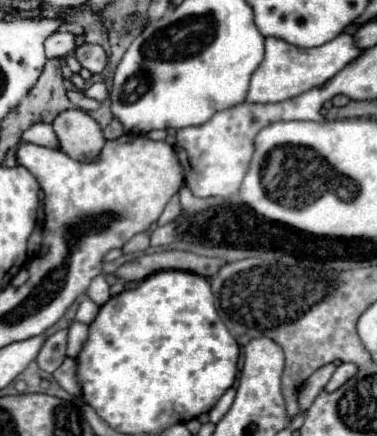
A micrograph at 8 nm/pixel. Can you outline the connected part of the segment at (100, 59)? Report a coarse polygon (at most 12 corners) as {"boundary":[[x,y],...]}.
{"boundary":[[83,43],[75,51],[81,67],[101,73],[107,63],[105,49]]}

